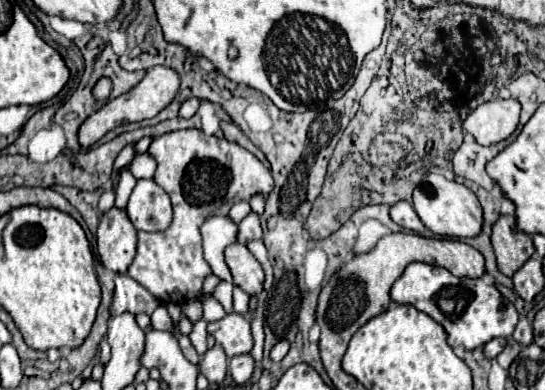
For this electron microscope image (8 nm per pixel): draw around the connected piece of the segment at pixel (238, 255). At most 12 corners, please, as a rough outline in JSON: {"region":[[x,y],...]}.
{"region":[[244,244],[226,248],[238,288],[262,292],[264,270]]}

